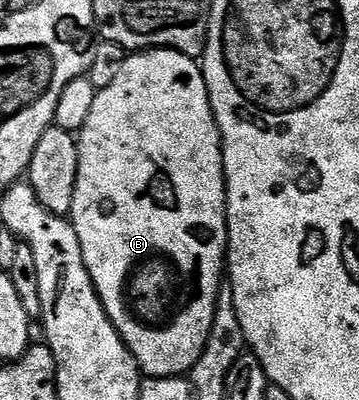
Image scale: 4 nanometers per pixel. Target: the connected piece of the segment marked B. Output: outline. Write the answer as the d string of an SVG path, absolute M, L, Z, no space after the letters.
M151 48L138 50L130 56L118 68L118 73L98 88L96 98L92 102L92 114L88 114L88 122L76 133L78 141L78 181L76 182L76 194L72 198L72 210L69 221L74 225L76 234L80 238L80 250L84 254L84 266L88 266L88 274L92 278L92 286L96 286L96 294L108 314L108 318L116 326L122 341L128 346L128 350L134 356L138 364L138 370L146 378L168 378L169 376L185 377L190 369L196 366L200 354L204 354L204 346L209 340L209 332L212 330L214 311L217 310L218 289L224 283L224 261L226 258L226 171L222 169L222 133L218 130L218 123L214 121L214 111L210 105L210 95L206 89L206 75L202 72L199 61L193 56L185 56L171 48Z

